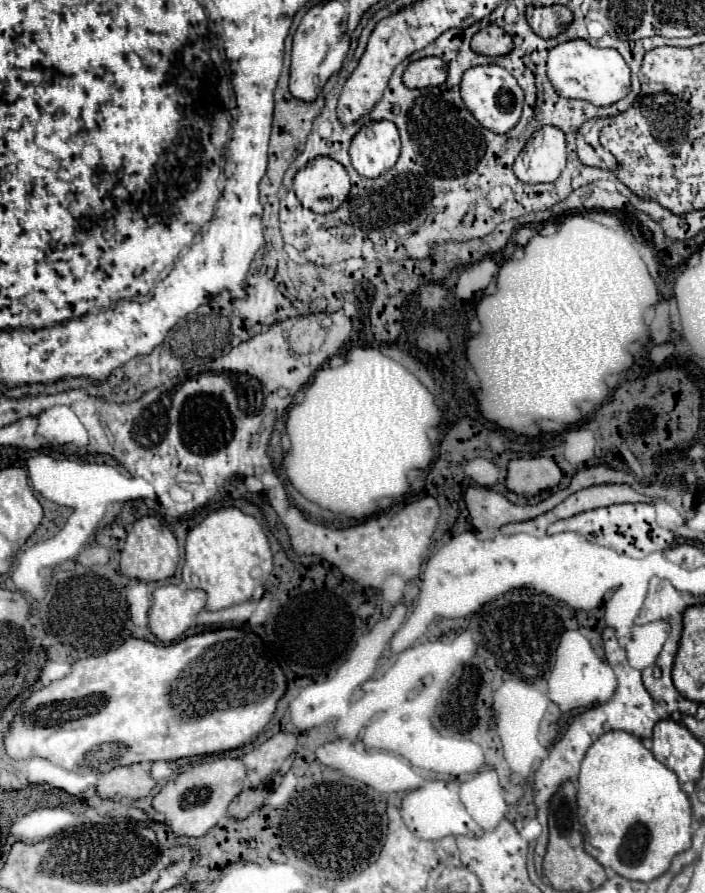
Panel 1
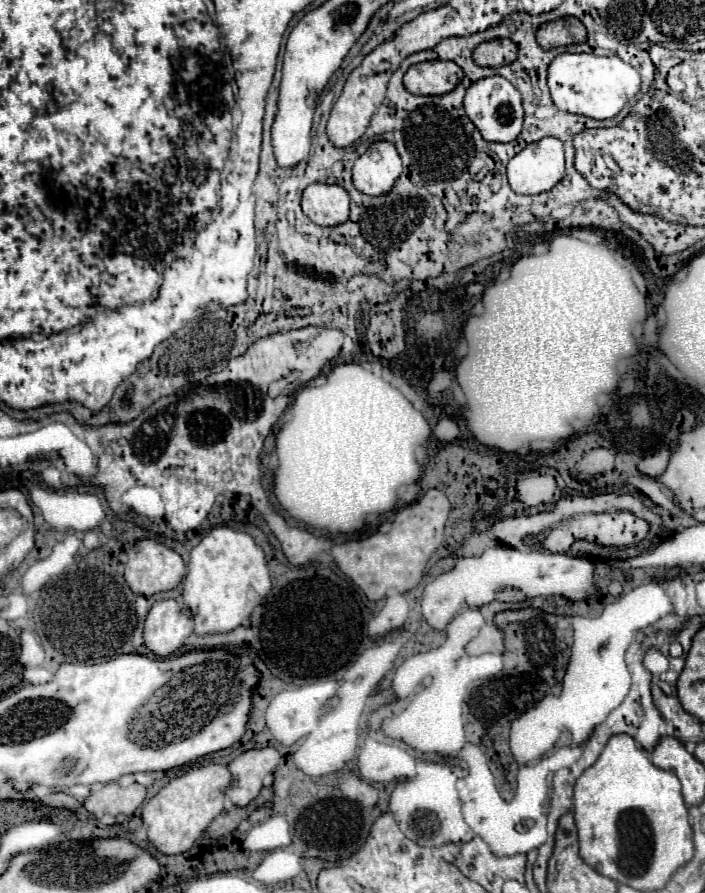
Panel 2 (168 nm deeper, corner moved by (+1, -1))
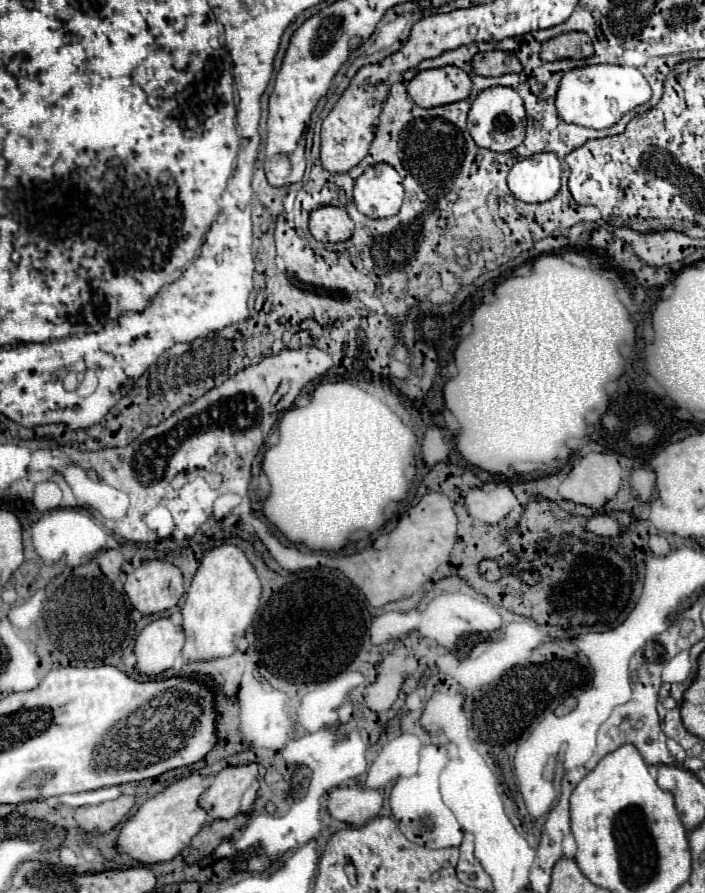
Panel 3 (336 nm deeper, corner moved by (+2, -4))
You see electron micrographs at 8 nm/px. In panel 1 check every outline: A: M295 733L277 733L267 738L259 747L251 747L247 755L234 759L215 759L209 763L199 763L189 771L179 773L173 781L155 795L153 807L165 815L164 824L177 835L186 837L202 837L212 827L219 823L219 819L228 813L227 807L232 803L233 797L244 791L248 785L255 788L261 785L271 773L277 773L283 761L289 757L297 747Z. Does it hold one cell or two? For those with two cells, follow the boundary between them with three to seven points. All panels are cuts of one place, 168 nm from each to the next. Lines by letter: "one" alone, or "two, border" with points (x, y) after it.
A: two, border (241, 756), (242, 762), (246, 767), (247, 782), (249, 784)

